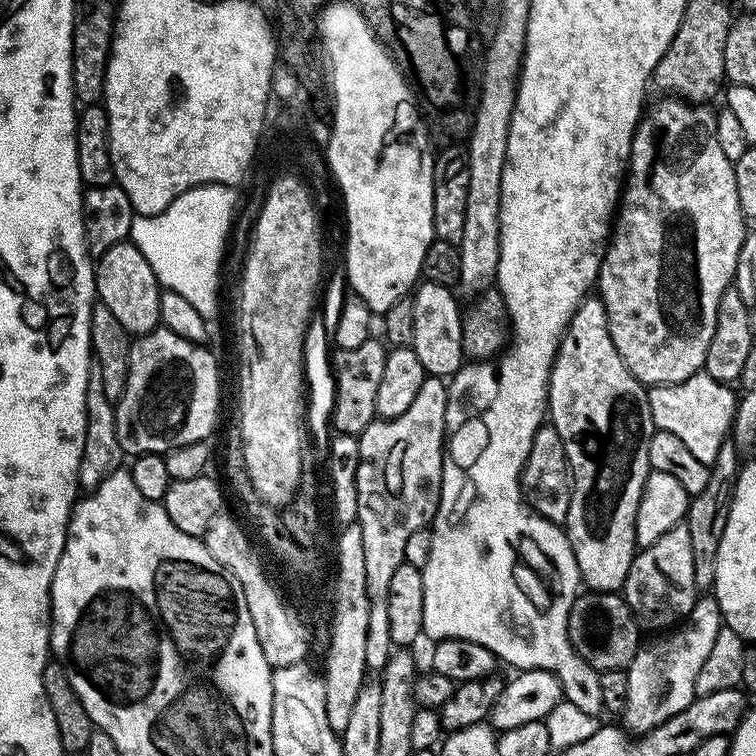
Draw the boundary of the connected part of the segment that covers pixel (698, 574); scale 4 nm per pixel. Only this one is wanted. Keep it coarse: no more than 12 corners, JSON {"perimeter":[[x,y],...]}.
{"perimeter":[[726,439],[710,482],[691,497],[686,523],[694,582],[716,583],[741,453]]}

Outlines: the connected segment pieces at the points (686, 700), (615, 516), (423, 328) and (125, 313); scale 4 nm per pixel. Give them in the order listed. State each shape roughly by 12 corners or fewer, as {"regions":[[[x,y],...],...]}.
{"regions":[[[697,595],[626,669],[622,724],[643,734],[697,697],[722,617]],[[585,298],[548,383],[583,587],[620,592],[654,425]],[[421,283],[411,297],[425,373],[451,378],[466,357],[452,288]],[[131,242],[95,261],[99,303],[137,337],[160,324],[162,289]]]}

